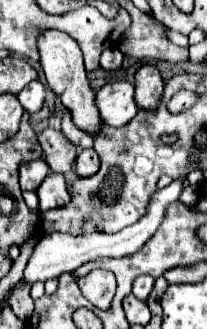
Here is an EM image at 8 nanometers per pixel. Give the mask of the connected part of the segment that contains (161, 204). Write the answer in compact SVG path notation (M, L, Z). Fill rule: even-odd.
M174 179L168 187L158 189L150 199L150 205L148 205L148 211L144 213L144 217L138 223L134 223L132 227L126 227L126 229L122 229L114 235L108 235L108 233L92 233L92 235L82 235L82 237L74 237L74 235L68 235L68 233L42 235L40 243L36 245L36 249L32 253L32 257L28 259L28 265L24 269L24 279L28 283L48 281L48 279L60 277L62 273L72 273L72 271L76 271L76 267L80 267L88 261L94 261L98 257L128 257L128 255L134 255L140 247L144 247L144 243L160 227L160 223L164 219L164 211L168 209L168 205L178 201L178 197L184 189L182 183L184 183L184 179Z

